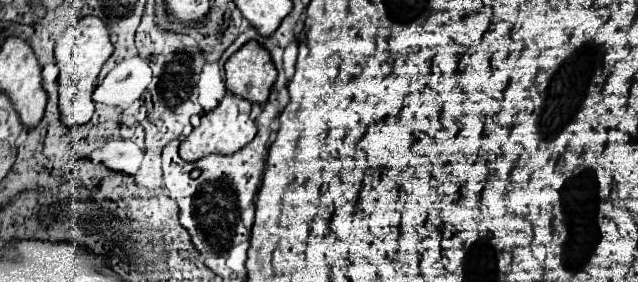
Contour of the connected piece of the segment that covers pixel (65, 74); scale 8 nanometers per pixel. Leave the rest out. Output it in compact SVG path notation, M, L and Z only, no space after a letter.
M86 16L66 28L66 34L56 40L56 66L60 70L58 82L60 82L60 112L62 120L68 128L78 128L90 122L94 114L94 100L92 92L96 88L96 78L104 66L104 62L112 56L114 46L110 44L108 26L96 18Z

